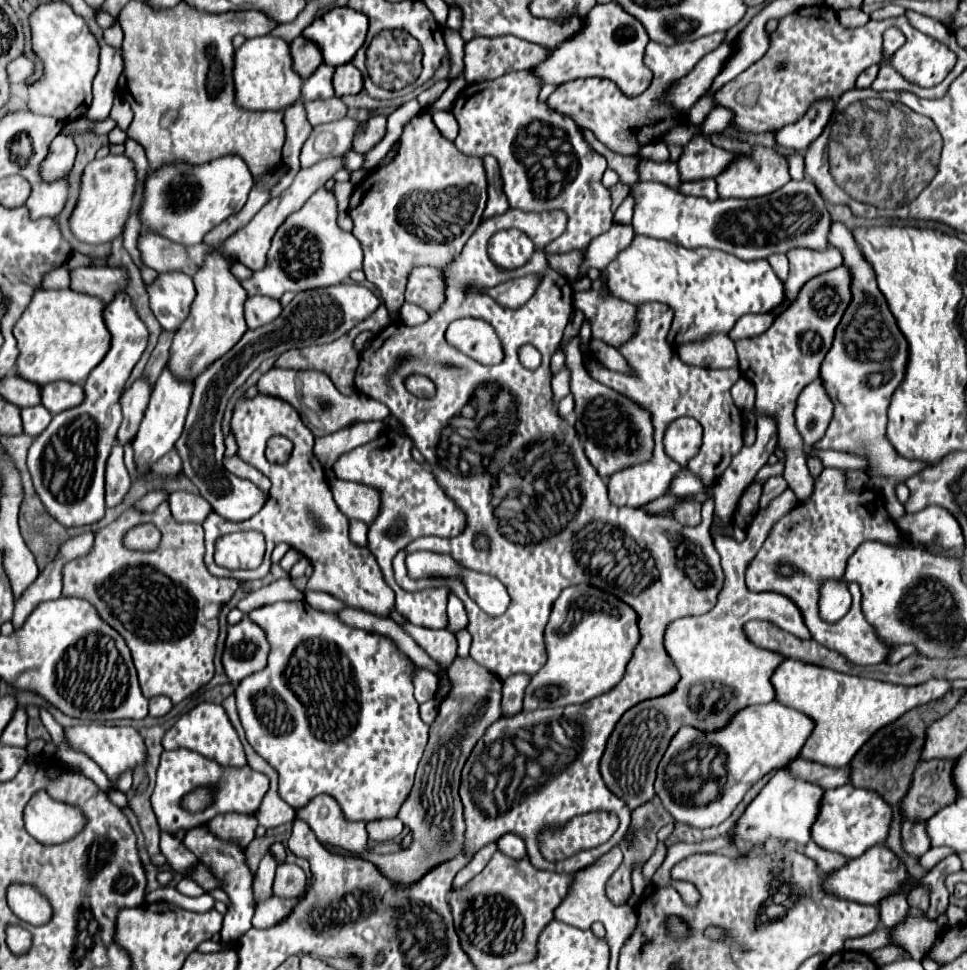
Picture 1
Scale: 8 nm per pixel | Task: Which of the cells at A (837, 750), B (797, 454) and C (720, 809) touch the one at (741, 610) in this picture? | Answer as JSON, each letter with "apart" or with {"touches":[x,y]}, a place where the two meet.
{"A":{"touches":[770,681]},"B":{"touches":[794,493]},"C":{"touches":[703,731]}}

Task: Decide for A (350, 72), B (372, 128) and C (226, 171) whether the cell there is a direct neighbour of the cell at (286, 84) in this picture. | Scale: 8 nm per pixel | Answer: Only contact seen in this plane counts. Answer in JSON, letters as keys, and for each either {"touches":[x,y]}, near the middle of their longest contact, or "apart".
{"A":"apart","B":"apart","C":"apart"}

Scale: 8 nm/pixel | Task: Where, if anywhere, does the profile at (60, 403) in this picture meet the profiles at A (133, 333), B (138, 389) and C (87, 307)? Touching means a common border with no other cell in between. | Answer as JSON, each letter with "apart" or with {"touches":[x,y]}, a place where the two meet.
{"A":{"touches":[73,406]},"B":"apart","C":{"touches":[59,380]}}

